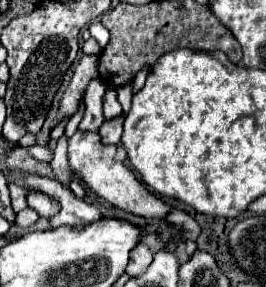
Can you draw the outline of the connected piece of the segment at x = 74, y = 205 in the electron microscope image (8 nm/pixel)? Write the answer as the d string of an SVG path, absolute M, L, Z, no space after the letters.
M26 172L20 174L20 180L28 186L32 186L34 190L50 194L52 198L56 198L60 202L62 210L52 218L52 226L88 224L88 222L98 222L104 218L104 214L96 206L76 198L68 188L64 188L56 180L50 180L50 178L38 176L38 174L26 174Z

